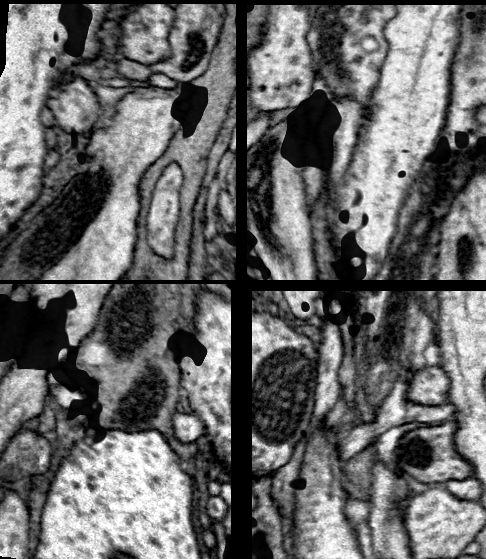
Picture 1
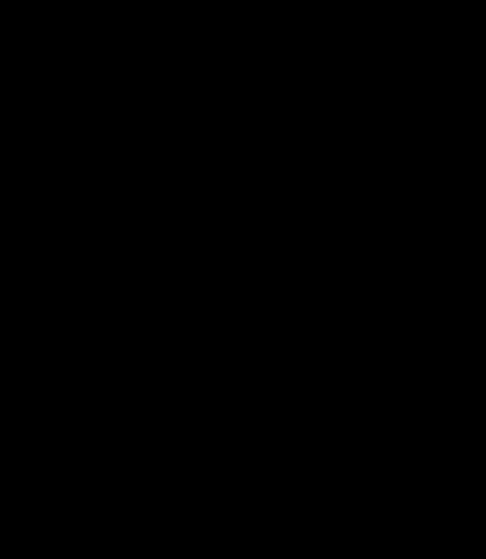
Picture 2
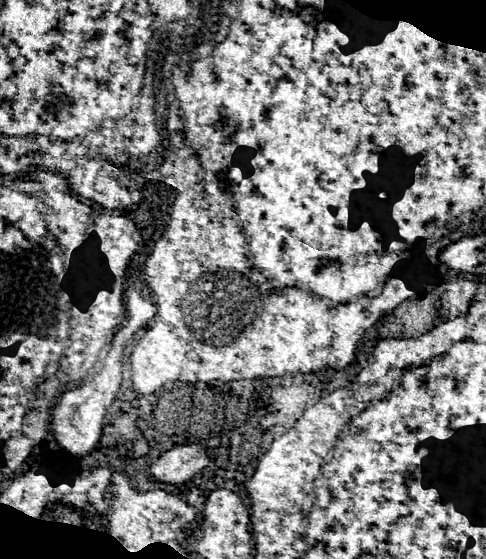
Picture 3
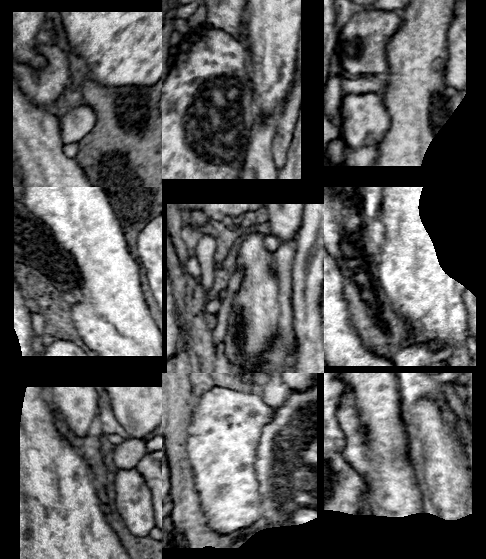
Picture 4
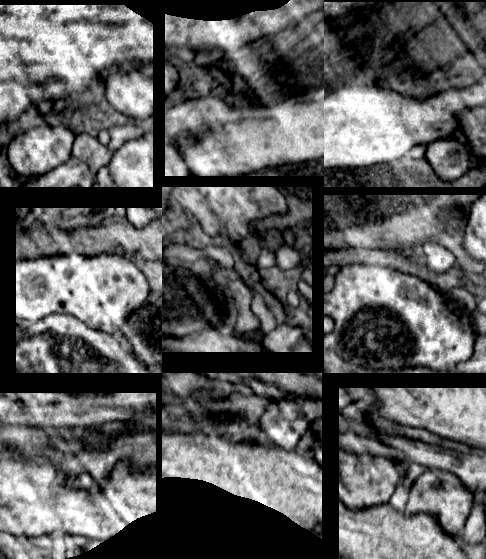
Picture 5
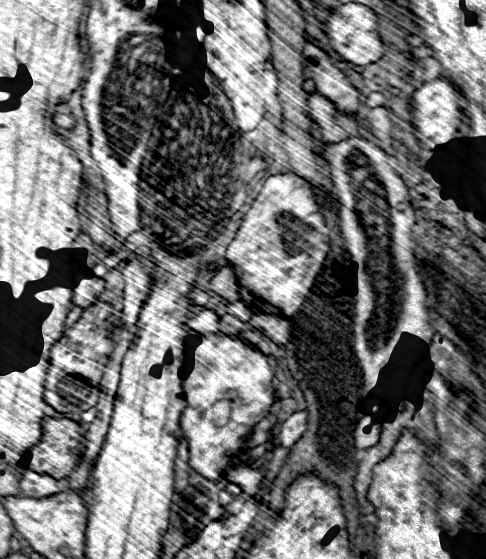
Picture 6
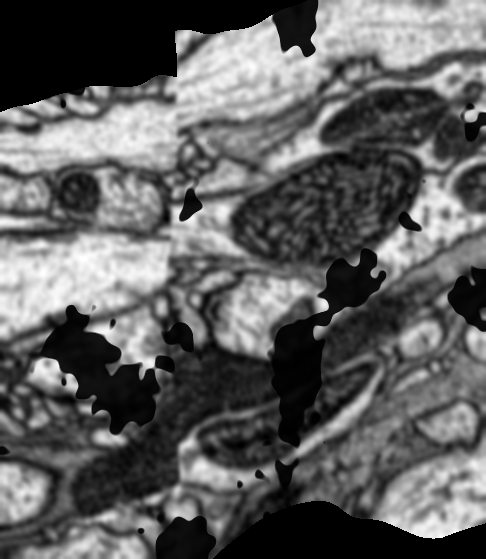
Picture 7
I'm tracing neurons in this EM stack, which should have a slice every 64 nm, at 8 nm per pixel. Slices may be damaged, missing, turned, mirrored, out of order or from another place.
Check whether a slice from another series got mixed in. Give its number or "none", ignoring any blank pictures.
3

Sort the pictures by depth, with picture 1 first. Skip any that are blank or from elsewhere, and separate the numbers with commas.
1, 4, 5, 6, 7

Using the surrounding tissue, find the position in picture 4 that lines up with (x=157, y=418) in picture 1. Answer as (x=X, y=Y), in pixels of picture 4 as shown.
(x=150, y=105)

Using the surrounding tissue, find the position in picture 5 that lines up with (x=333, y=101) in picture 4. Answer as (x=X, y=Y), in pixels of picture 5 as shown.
(x=389, y=461)

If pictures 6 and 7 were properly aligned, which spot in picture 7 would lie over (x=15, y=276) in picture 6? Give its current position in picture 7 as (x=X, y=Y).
(x=159, y=115)

